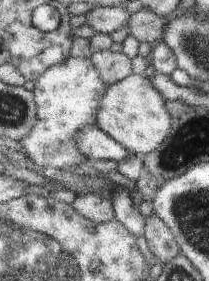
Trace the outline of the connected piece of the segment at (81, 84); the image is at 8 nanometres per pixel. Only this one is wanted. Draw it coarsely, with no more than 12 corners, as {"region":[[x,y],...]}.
{"region":[[92,58],[50,67],[33,89],[38,122],[21,141],[46,170],[89,158],[108,85]]}

